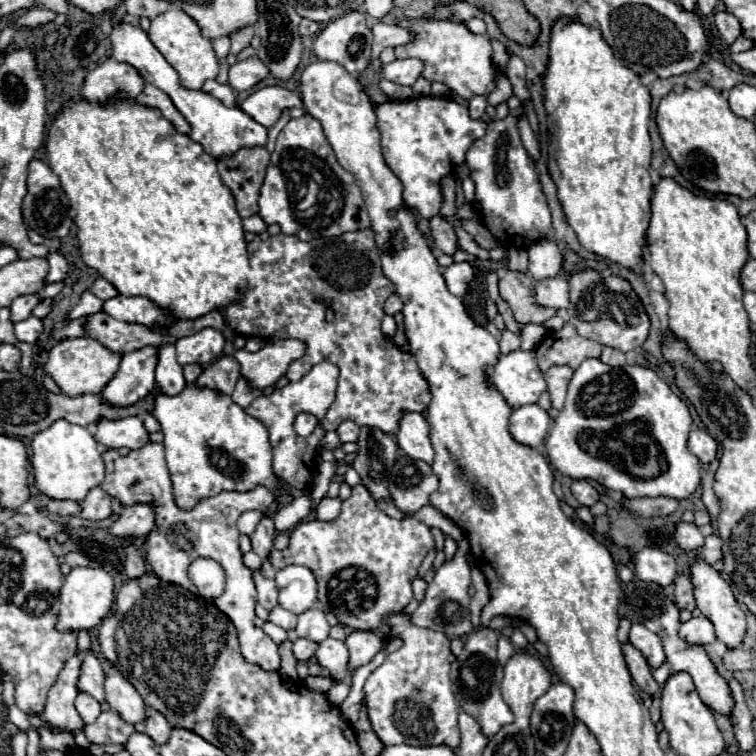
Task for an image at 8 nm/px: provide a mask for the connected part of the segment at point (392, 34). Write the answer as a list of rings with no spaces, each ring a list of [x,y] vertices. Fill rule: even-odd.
[[[376,23],[370,29],[372,29],[372,35],[374,35],[372,59],[378,59],[380,51],[386,49],[386,47],[398,47],[398,45],[406,45],[406,41],[410,41],[410,33],[406,33],[406,29],[398,29],[396,25]]]

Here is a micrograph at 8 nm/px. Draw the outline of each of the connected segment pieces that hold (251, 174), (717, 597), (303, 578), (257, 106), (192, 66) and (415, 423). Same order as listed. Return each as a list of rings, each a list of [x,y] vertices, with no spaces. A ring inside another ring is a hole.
[[[242,147],[234,155],[218,159],[218,171],[236,199],[240,217],[258,213],[258,189],[266,173],[270,153],[266,147]]]
[[[694,559],[694,563],[690,565],[690,581],[692,581],[692,585],[694,585],[696,607],[702,611],[702,615],[704,615],[706,619],[710,619],[710,623],[712,623],[714,629],[716,629],[716,637],[718,637],[726,647],[742,645],[742,637],[746,635],[746,615],[744,615],[742,609],[738,607],[730,583],[728,583],[712,565],[708,565],[704,559]]]
[[[288,565],[276,573],[280,605],[292,613],[302,613],[318,601],[316,579],[308,567]]]
[[[278,85],[256,89],[246,97],[246,101],[240,103],[240,109],[264,127],[272,127],[284,107],[302,107],[302,99],[296,91]]]
[[[170,7],[166,13],[158,15],[150,23],[148,39],[164,55],[164,59],[176,69],[176,73],[180,75],[180,85],[182,87],[202,89],[204,81],[216,79],[216,75],[218,75],[218,57],[212,49],[212,41],[202,37],[202,33],[198,33],[198,25],[194,25],[194,21],[190,21],[190,17],[186,17],[186,13],[182,13],[182,9]]]
[[[406,413],[402,417],[396,441],[408,457],[424,463],[434,461],[434,449],[430,443],[430,423],[420,413]]]

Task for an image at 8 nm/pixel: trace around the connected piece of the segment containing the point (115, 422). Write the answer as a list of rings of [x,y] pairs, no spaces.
[[[136,415],[122,417],[122,419],[106,419],[100,417],[94,427],[94,439],[104,447],[128,447],[140,449],[148,443],[148,433],[142,425],[142,419]]]

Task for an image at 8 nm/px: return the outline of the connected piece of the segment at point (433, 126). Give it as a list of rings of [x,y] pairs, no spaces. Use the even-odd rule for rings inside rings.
[[[436,97],[386,101],[376,105],[376,127],[382,135],[380,147],[384,161],[404,187],[404,203],[416,209],[424,219],[438,215],[442,205],[440,179],[452,173],[452,169],[464,161],[472,141],[486,133],[486,121],[470,119],[464,105]]]

